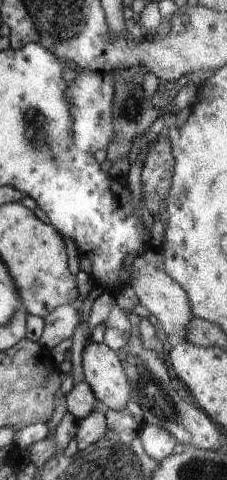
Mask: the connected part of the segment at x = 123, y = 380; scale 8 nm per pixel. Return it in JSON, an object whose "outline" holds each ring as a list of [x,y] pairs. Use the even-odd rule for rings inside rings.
{"outline":[[[89,340],[82,351],[85,382],[88,382],[101,407],[119,411],[129,401],[130,383],[117,351],[106,344]]]}

